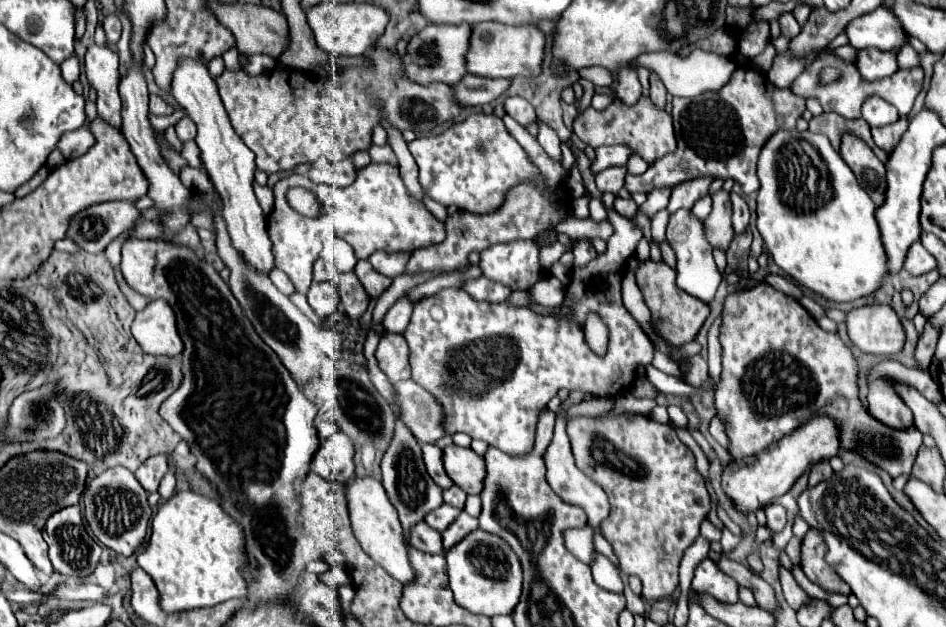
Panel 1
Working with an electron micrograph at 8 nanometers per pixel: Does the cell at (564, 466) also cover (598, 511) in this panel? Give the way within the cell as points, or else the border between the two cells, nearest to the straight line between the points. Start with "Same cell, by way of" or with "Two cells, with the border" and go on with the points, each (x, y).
Same cell, by way of (572, 472), (587, 500)

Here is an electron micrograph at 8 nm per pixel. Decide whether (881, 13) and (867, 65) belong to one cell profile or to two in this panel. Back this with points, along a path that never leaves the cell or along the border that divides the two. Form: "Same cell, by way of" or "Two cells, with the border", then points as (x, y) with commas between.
Two cells, with the border (858, 51), (864, 51), (868, 48), (878, 49), (881, 51), (892, 51), (896, 48), (901, 49)

